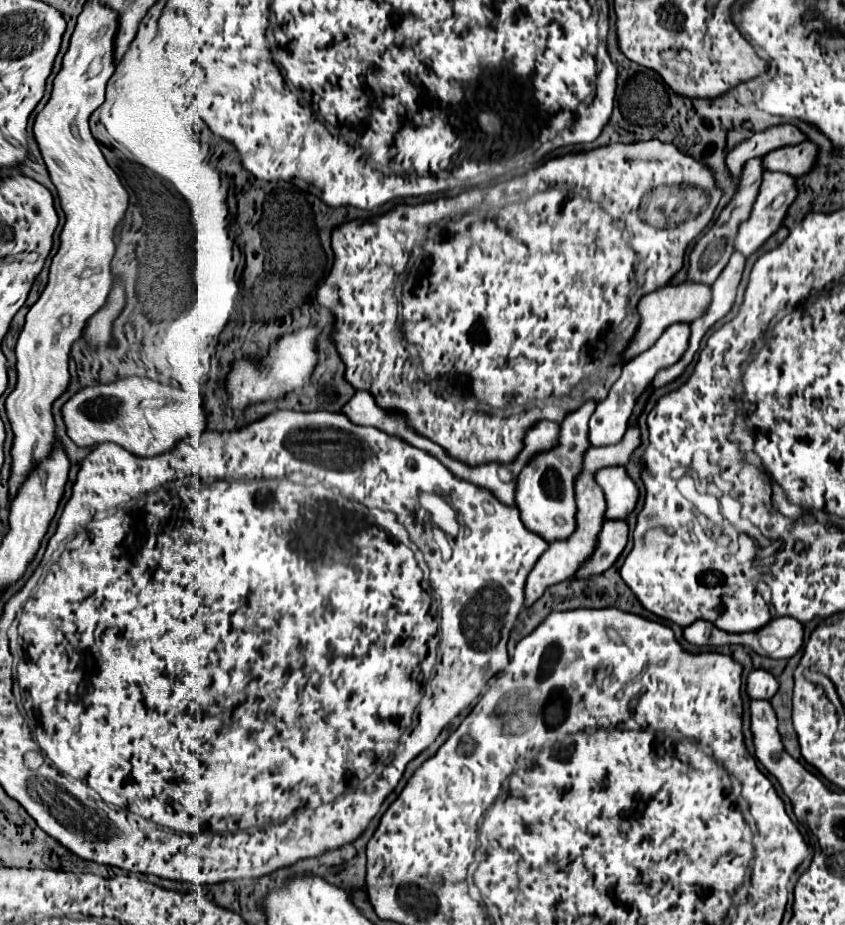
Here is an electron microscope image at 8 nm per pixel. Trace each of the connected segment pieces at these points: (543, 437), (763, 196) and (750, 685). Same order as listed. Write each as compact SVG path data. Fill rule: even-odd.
M539 421L533 429L529 429L527 437L525 437L525 447L519 453L519 457L505 465L505 469L511 471L513 479L517 479L517 475L521 473L521 467L525 463L529 463L529 459L533 459L533 455L537 455L537 451L547 451L549 447L553 447L553 443L557 443L557 427L551 421Z
M767 171L763 175L763 183L761 183L761 191L759 197L753 205L753 211L749 215L749 219L739 227L739 235L735 239L735 249L741 251L745 257L749 257L753 251L757 251L773 233L777 233L777 229L781 227L781 221L785 217L785 211L789 209L789 205L795 201L797 197L797 187L795 187L795 177L785 175L785 173L771 173Z
M755 669L751 671L747 679L747 693L751 699L771 699L779 689L777 679L765 671L765 669Z

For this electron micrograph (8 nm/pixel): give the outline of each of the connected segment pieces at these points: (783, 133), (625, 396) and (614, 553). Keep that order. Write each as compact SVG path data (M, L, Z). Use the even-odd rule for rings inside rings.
M775 125L769 127L761 133L755 133L751 139L743 141L741 145L737 145L735 149L731 149L727 153L727 167L729 171L739 177L741 175L741 167L745 167L745 163L753 157L763 157L769 151L775 151L779 147L785 145L797 145L803 143L807 137L795 127L795 125Z
M675 323L663 331L663 335L657 339L657 343L651 349L633 357L623 367L621 377L613 383L607 399L597 405L597 409L589 421L589 441L593 445L617 445L623 439L623 435L627 431L627 421L633 413L633 407L635 407L635 401L639 399L639 395L651 385L657 371L671 367L673 363L677 363L677 359L681 359L687 345L689 345L689 325L687 323Z
M623 519L605 521L603 529L601 529L601 535L599 535L599 543L597 543L595 553L585 563L585 567L579 569L577 577L589 577L589 575L607 571L617 561L617 557L623 553L625 545L627 545L627 539L629 539L627 521L623 521Z

